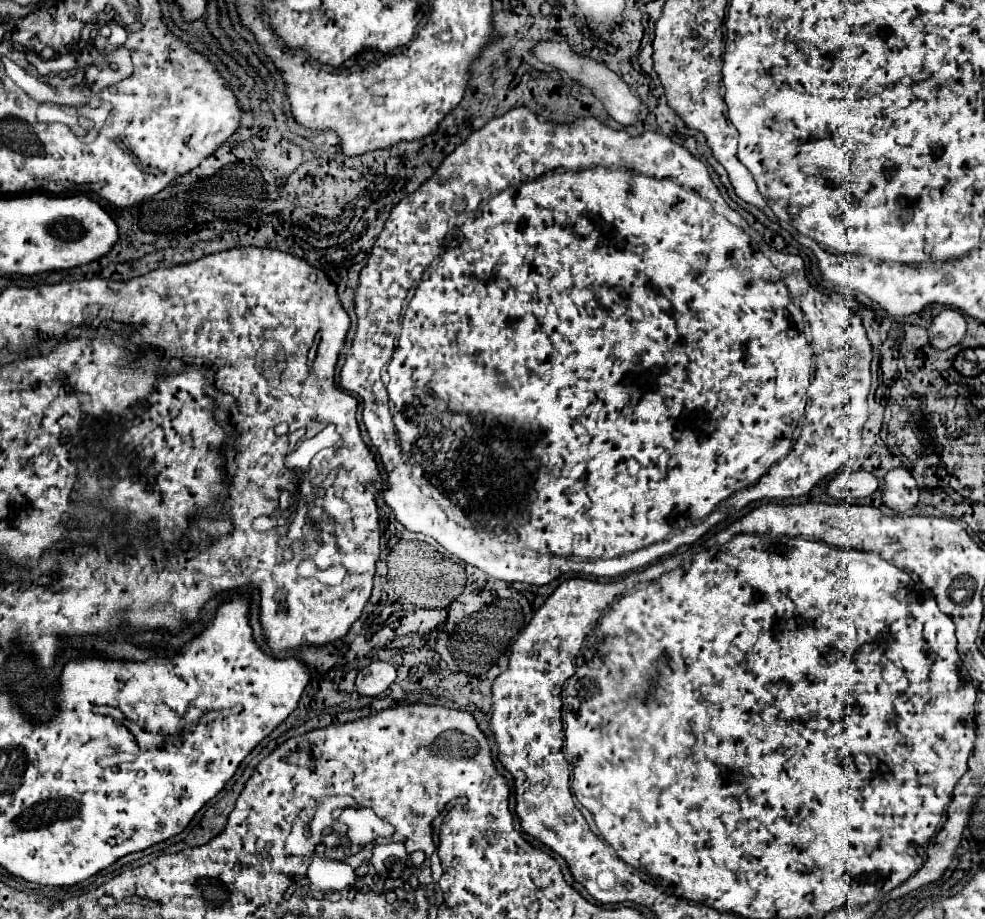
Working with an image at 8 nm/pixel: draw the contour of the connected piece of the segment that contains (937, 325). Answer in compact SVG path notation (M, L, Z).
M947 308L933 318L933 324L929 326L929 340L933 348L947 350L951 346L957 346L963 340L965 332L967 332L965 316L959 310Z

